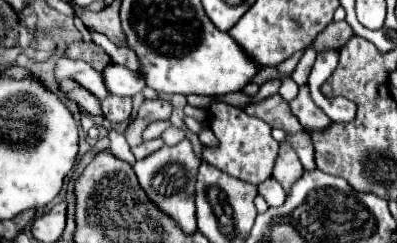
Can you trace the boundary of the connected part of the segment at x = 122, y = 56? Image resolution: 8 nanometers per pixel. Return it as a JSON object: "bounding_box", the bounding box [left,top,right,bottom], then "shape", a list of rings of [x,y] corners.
{"bounding_box":[89,31,140,72],"shape":[[[89,31],[93,42],[101,46],[103,50],[113,59],[113,62],[121,64],[131,71],[139,72],[140,62],[136,54],[127,47],[119,48],[115,46],[105,35],[96,32]]]}

